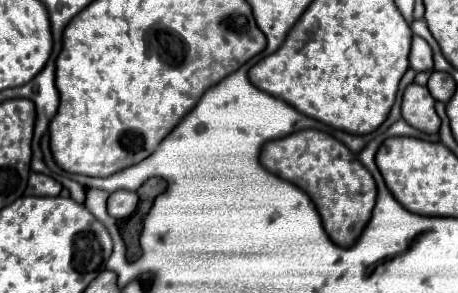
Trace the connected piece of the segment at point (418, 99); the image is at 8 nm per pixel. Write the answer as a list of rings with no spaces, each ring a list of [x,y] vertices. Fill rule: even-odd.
[[[409,84],[405,94],[403,94],[403,104],[401,104],[403,120],[411,124],[413,128],[425,132],[425,134],[435,134],[439,130],[439,116],[435,112],[435,100],[431,98],[429,90],[419,84]]]

